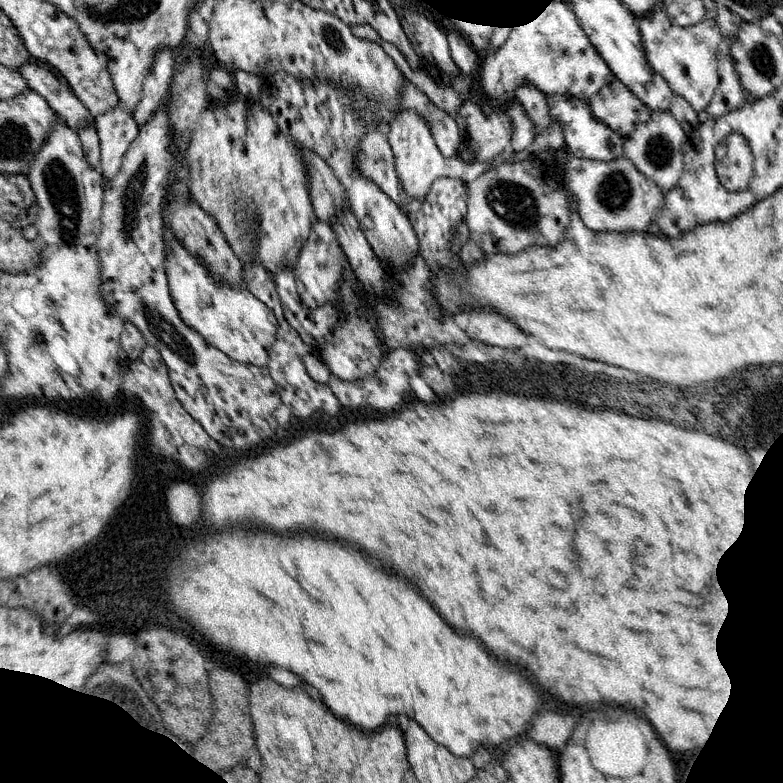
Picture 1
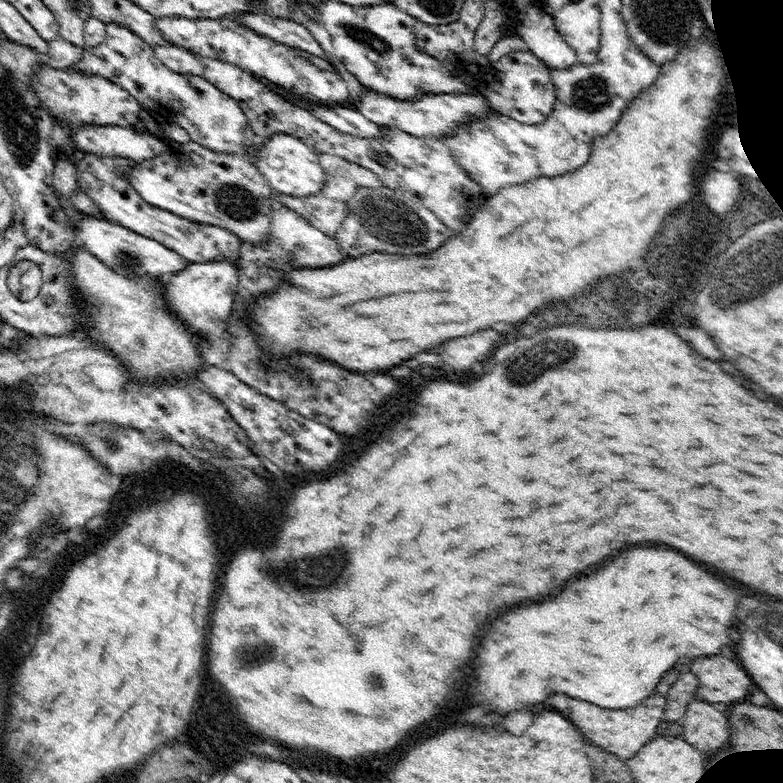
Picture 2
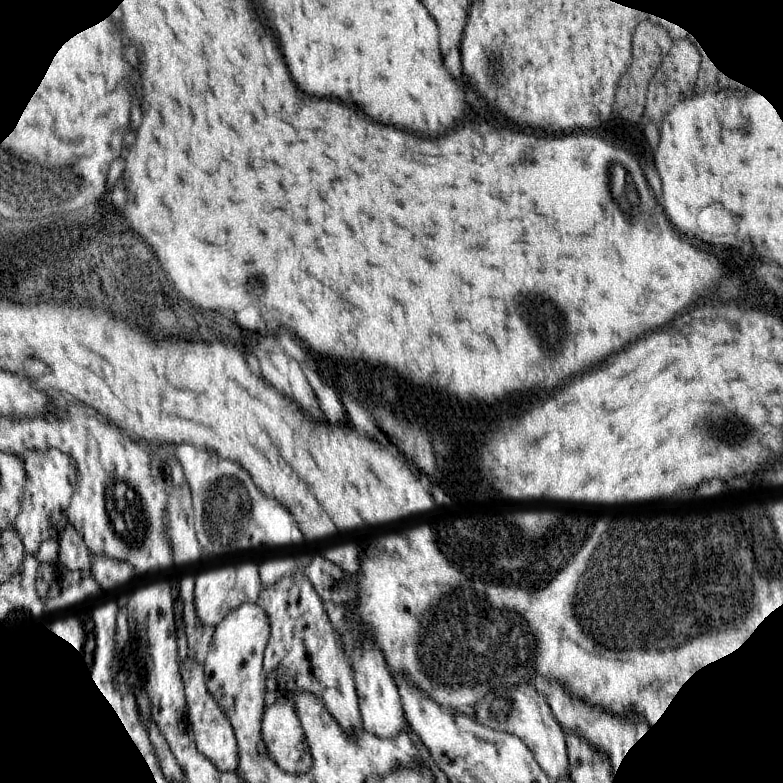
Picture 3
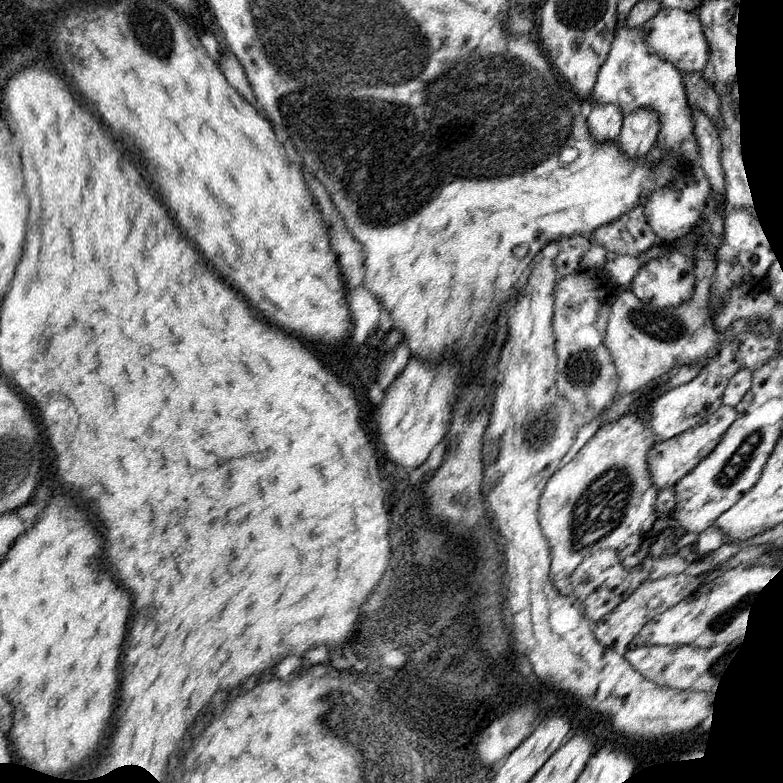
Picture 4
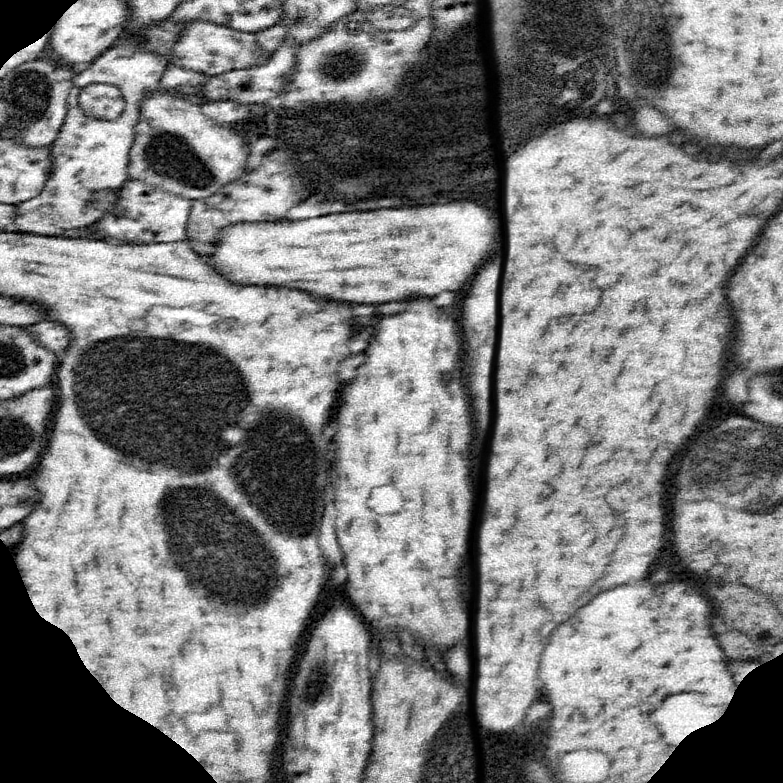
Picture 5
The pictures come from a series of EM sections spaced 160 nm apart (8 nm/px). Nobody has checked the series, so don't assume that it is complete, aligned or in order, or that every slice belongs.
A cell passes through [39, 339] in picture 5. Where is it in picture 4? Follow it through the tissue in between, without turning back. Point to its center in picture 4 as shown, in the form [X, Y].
[605, 123]

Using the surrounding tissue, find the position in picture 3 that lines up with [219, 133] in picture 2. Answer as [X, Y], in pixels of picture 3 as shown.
[238, 650]

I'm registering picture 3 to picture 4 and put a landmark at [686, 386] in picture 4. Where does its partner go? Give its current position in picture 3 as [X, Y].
[168, 600]

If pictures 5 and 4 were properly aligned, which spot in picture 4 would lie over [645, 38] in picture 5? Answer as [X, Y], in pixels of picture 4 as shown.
[340, 707]

